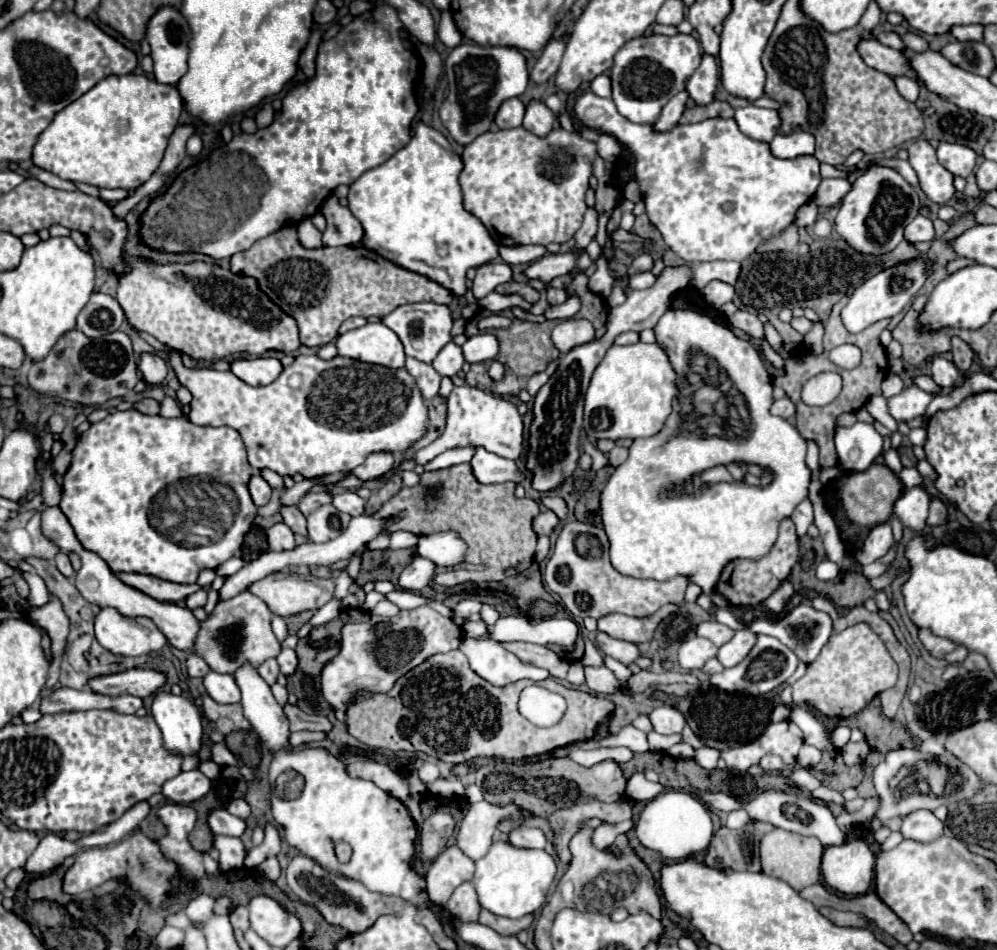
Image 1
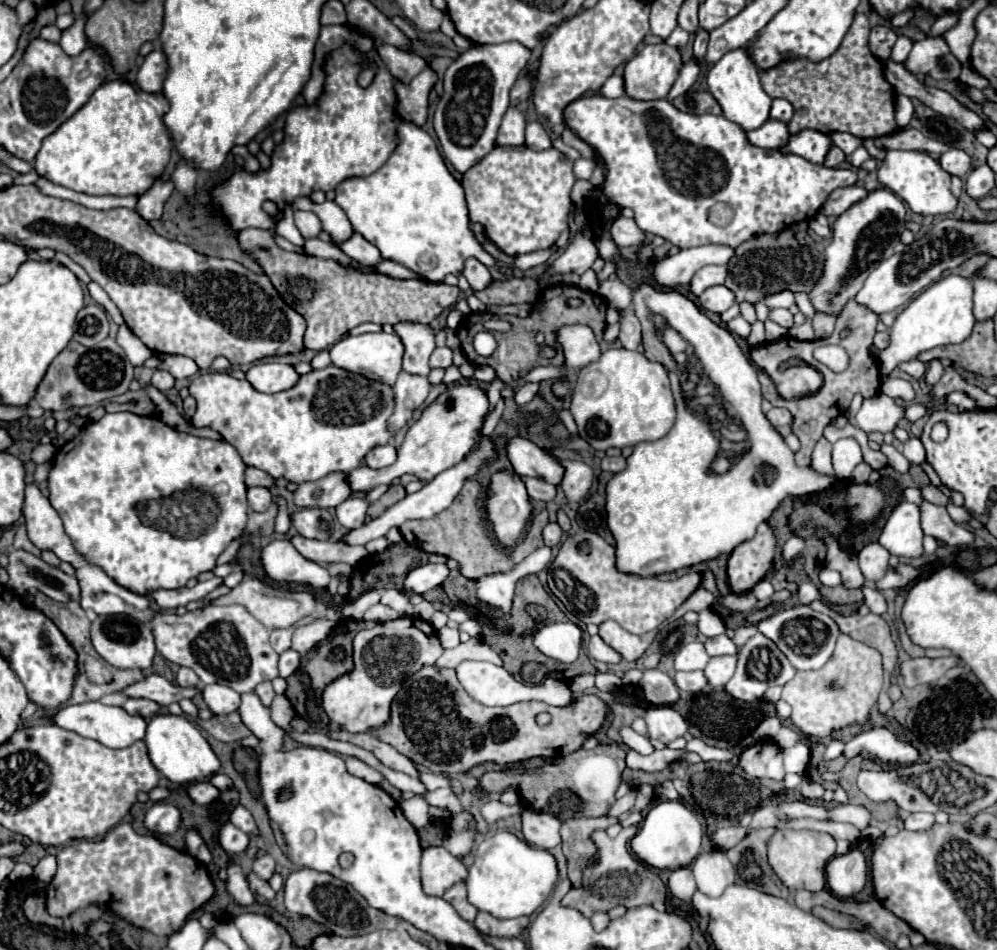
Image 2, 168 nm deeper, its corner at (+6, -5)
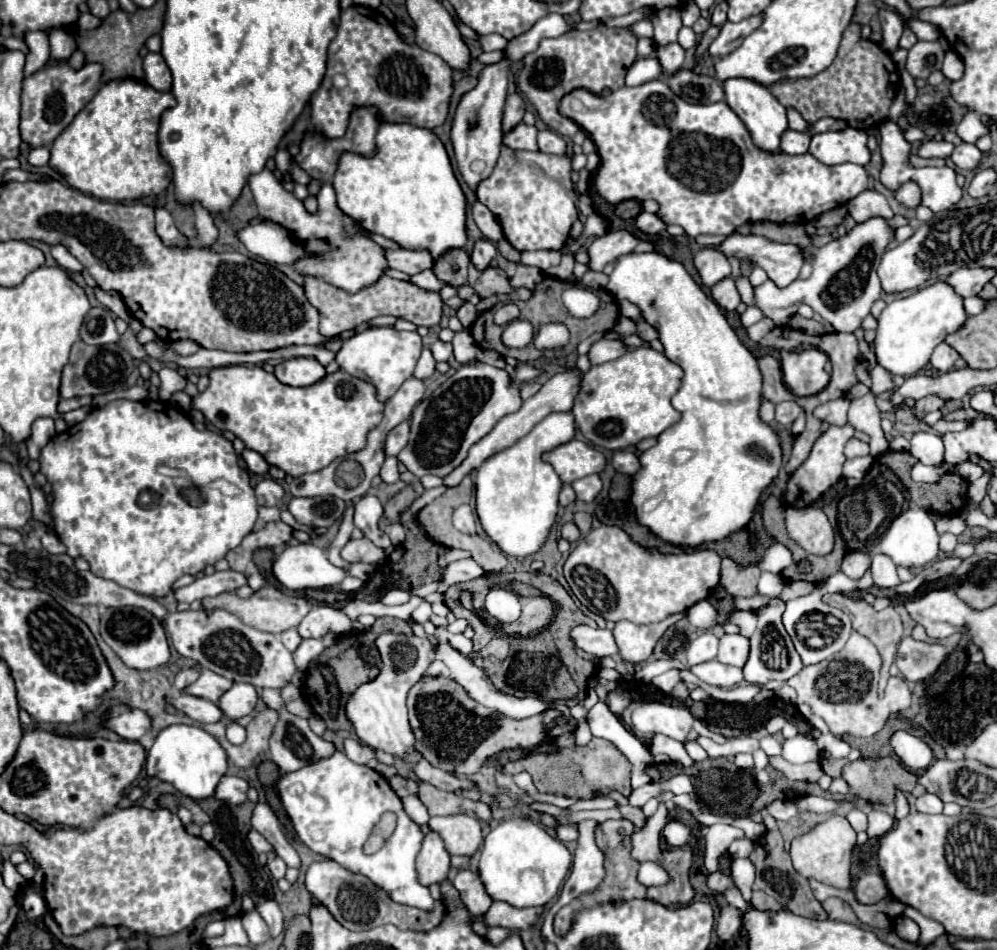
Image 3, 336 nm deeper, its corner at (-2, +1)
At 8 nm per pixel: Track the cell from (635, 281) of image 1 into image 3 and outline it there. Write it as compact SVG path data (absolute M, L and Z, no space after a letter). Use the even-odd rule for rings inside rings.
M620 301L618 303L618 309L620 309L620 315L624 315L624 317L628 317L632 321L642 319L642 311L634 303L630 303L630 301Z

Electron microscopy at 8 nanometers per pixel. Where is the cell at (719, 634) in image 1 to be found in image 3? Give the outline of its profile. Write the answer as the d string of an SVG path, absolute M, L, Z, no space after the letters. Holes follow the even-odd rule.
M724 635L720 637L720 649L718 649L718 661L724 665L744 667L750 655L750 643L742 635Z

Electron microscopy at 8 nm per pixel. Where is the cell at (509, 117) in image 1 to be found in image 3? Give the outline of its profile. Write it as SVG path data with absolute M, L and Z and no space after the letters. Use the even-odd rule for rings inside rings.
M520 123L518 127L514 127L510 133L506 133L504 137L504 145L518 151L518 149L524 149L524 151L538 151L538 145L536 145L536 135L538 135L538 129L536 127L530 127L526 123Z

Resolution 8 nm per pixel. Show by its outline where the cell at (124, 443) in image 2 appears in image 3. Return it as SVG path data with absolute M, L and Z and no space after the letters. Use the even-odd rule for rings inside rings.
M116 399L106 403L104 407L94 407L88 417L80 423L76 423L74 427L66 429L64 433L52 437L40 451L38 457L40 463L40 471L46 475L48 483L52 485L52 521L54 521L54 529L58 533L58 539L66 545L66 553L76 559L76 557L84 557L90 565L90 571L96 577L102 579L110 579L126 589L132 589L134 593L142 593L148 597L164 597L168 593L168 589L172 589L172 583L190 573L190 575L198 575L202 573L204 567L214 565L216 561L220 561L230 549L238 547L242 537L246 537L246 533L252 531L254 521L258 517L258 503L254 497L254 489L250 487L250 477L248 473L238 465L238 457L234 453L234 447L228 439L224 439L222 435L214 433L214 431L198 431L192 421L188 419L186 413L182 413L178 407L174 407L172 403L166 401L128 401L128 399ZM166 465L172 469L180 469L188 473L188 479L184 477L166 477L158 473L158 467Z

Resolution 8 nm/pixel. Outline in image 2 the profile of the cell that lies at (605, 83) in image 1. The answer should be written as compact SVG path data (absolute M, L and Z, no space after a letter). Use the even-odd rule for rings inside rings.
M614 73L598 91L602 97L622 97L624 95L624 81L622 81L622 75L620 73Z

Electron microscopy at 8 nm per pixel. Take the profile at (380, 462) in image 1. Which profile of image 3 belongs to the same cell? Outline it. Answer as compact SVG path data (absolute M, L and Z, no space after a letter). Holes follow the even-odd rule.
M402 421L398 427L394 427L388 437L386 437L386 455L398 455L408 441L408 433L410 433L410 423Z

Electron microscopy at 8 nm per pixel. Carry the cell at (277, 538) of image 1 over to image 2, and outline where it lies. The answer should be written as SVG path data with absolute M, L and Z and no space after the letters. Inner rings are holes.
M274 539L262 549L262 565L270 579L308 583L316 589L328 589L328 569L304 559L288 539Z

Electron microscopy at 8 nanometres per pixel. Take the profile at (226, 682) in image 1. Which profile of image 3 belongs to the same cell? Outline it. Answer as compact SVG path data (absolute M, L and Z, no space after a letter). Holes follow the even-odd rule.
M234 683L232 689L228 689L220 697L220 707L226 717L230 719L242 719L254 711L254 705L258 701L256 689L246 683Z

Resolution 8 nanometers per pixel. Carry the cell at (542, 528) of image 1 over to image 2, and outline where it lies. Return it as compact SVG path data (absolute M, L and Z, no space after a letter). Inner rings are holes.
M548 523L544 529L542 529L542 539L544 539L544 545L548 547L554 547L560 543L562 539L562 529L558 523Z

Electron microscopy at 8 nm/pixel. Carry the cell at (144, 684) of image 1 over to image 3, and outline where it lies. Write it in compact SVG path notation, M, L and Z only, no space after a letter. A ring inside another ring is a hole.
M204 669L198 677L198 681L194 685L188 685L184 689L184 693L190 693L190 695L196 695L196 697L204 697L204 699L210 699L214 703L218 703L218 697L222 697L222 693L226 689L230 689L234 681L226 679L226 677L218 677L218 673L210 673L208 669Z

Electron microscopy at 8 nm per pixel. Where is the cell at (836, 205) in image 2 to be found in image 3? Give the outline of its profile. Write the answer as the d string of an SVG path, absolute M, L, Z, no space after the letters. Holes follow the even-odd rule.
M866 189L858 197L850 199L846 205L848 205L850 217L854 217L856 223L868 221L870 217L882 217L886 221L890 221L894 217L894 211L890 209L886 197L880 195L878 191L868 191Z

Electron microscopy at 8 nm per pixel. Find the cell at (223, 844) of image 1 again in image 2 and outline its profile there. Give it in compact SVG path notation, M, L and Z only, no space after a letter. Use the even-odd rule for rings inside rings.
M230 855L230 867L226 867L228 879L226 879L226 889L228 893L240 903L240 905L252 905L254 903L254 893L248 889L246 877L242 873L242 867L234 861L234 855Z

